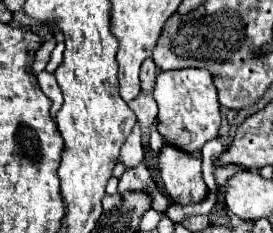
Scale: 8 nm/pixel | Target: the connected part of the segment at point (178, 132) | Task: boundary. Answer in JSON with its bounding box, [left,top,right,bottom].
[152,68,220,156]

